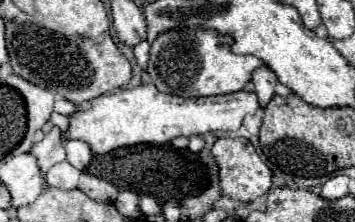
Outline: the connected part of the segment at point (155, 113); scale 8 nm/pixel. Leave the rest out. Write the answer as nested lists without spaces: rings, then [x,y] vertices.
[[[142,84],[130,90],[118,90],[92,100],[90,108],[70,116],[70,128],[64,138],[78,138],[90,144],[94,154],[108,154],[132,144],[168,144],[176,136],[194,136],[208,132],[238,130],[244,116],[258,110],[256,94],[244,90],[208,98],[180,98],[162,94],[154,84]]]

